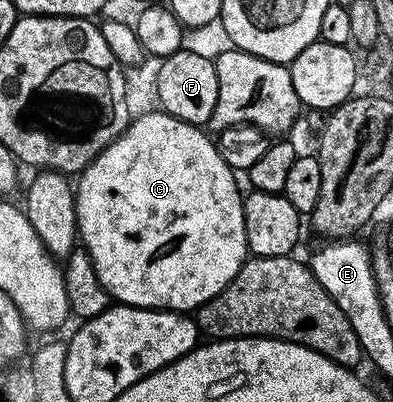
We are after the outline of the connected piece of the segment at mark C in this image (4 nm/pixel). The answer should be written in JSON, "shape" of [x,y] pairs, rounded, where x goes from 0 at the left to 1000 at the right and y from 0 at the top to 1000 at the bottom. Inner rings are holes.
{"shape":[[[412,271],[344,289],[295,348],[260,381],[249,381],[249,391],[239,391],[234,408],[204,428],[191,448],[193,570],[201,602],[229,629],[229,649],[239,649],[249,699],[260,699],[260,709],[298,756],[318,764],[382,764],[402,774],[496,776],[501,764],[511,764],[524,749],[534,749],[534,739],[557,729],[601,687],[621,647],[634,642],[621,557],[621,500],[616,475],[601,468],[603,428],[580,415],[575,400],[565,400],[547,353],[534,336],[529,346],[527,333],[532,336],[532,328],[501,308],[425,286]]]}

